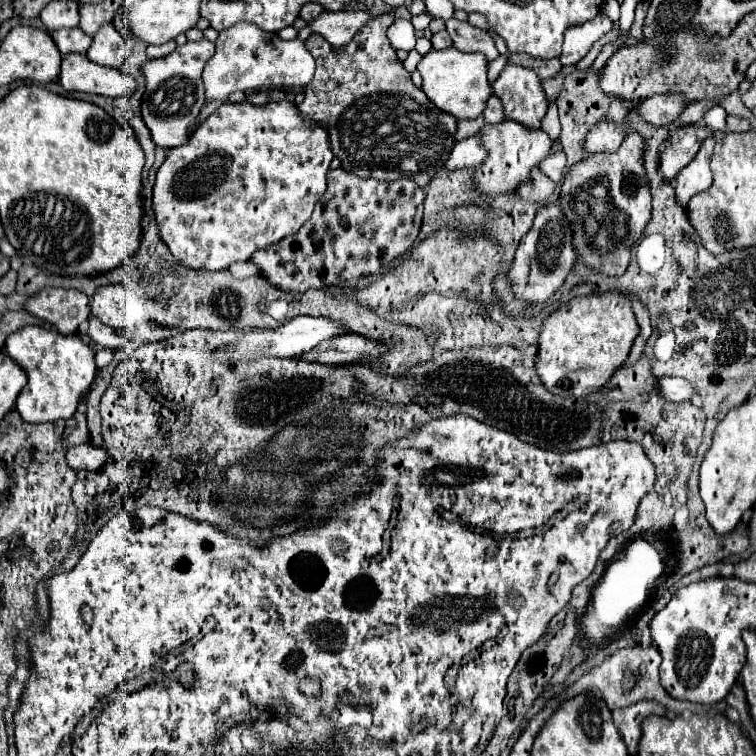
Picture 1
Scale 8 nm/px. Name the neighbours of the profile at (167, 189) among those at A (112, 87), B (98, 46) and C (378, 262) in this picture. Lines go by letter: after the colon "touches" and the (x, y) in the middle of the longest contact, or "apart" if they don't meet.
A: apart
B: apart
C: touches (303, 223)

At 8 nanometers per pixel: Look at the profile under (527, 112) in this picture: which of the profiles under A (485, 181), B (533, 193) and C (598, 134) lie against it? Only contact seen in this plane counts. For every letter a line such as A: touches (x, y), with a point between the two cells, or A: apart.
A: touches (523, 124)
B: apart
C: apart

